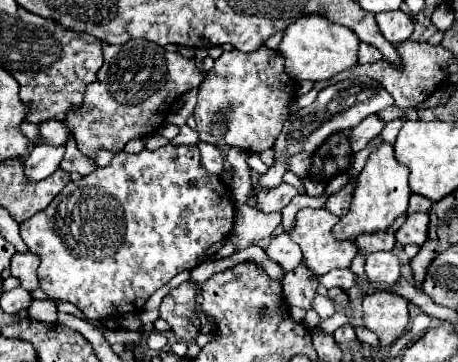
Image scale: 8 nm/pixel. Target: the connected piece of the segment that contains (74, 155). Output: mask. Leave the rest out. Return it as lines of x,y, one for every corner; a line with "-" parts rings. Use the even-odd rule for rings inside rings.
71,134
69,137
69,142
67,142
67,146
65,146
65,156
63,156
59,168
65,170
65,172
69,172
69,174
73,174
73,172
77,172
77,174
81,174
81,176
91,174
91,172
95,170
93,162
91,162
89,158
85,158
85,156
77,150
74,136

